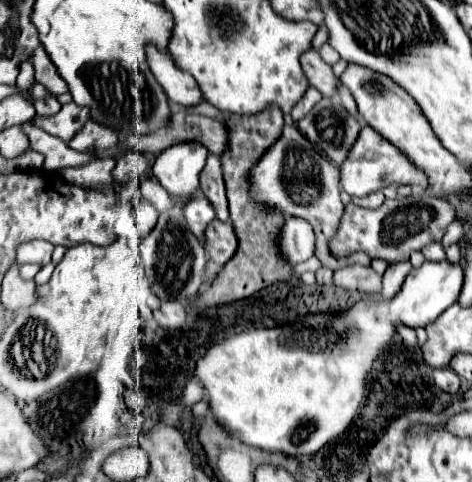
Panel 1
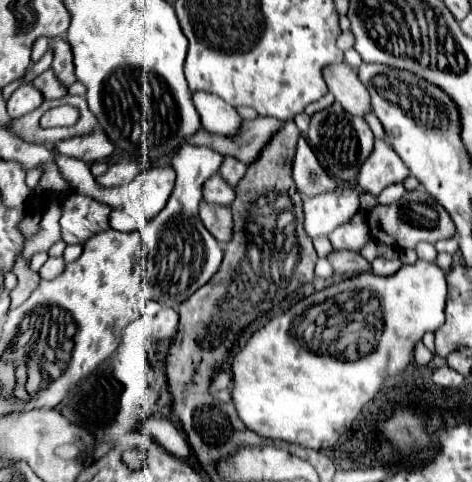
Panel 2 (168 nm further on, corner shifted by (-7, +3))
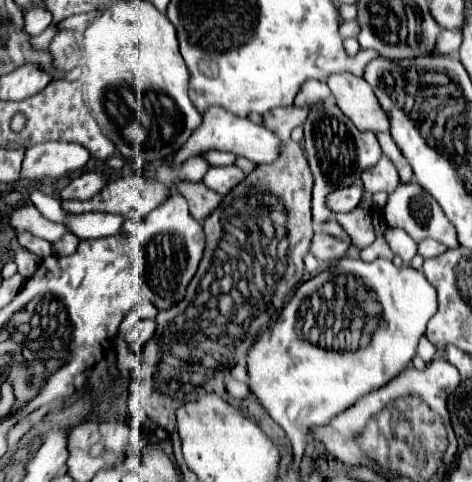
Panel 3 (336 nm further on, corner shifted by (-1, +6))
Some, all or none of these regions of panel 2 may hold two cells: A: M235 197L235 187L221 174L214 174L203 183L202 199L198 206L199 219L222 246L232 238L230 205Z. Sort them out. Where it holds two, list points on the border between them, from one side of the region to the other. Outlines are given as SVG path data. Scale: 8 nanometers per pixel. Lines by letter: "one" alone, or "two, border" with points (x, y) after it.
A: two, border (202, 199), (210, 203), (229, 206)

